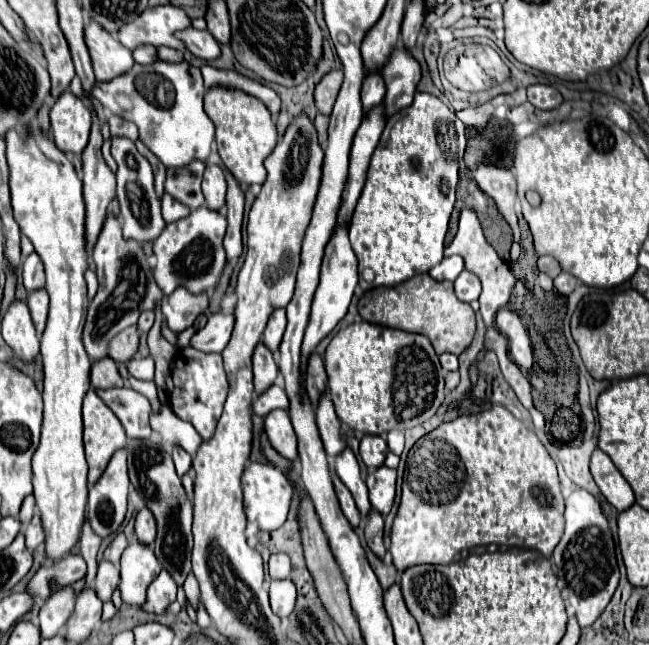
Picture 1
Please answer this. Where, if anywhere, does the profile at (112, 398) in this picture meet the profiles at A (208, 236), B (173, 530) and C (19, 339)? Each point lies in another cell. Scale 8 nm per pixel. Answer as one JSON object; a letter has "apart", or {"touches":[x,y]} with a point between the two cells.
{"A":"apart","B":{"touches":[140,438]},"C":"apart"}

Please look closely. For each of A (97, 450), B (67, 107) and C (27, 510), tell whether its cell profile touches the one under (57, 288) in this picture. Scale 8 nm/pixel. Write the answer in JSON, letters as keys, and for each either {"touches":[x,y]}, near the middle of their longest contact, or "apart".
{"A":{"touches":[82,438]},"B":{"touches":[56,145]},"C":{"touches":[35,502]}}

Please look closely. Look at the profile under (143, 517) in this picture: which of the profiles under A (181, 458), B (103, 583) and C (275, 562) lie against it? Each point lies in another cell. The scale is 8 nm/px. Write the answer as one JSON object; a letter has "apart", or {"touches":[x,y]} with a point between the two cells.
{"A":"apart","B":"apart","C":"apart"}

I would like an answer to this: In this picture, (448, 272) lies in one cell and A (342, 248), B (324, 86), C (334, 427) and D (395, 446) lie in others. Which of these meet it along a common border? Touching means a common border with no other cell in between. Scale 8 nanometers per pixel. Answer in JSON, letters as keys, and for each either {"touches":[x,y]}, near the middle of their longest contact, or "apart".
{"A":"apart","B":"apart","C":"apart","D":"apart"}

